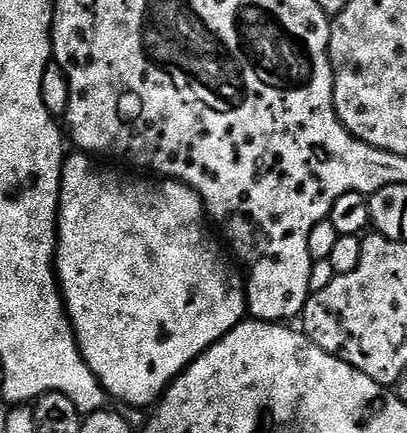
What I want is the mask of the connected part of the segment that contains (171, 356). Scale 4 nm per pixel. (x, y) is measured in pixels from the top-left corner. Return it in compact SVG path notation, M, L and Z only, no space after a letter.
M73 153L74 155L67 154L62 164L62 184L60 185L60 197L58 198L58 246L56 248L56 254L54 257L54 265L56 268L56 274L58 276L58 286L62 288L62 302L66 304L66 316L70 318L70 326L74 329L74 336L78 342L78 348L80 353L84 357L84 361L88 365L88 369L94 371L94 376L102 382L102 387L105 389L107 396L111 400L119 399L122 403L127 403L125 406L130 409L146 409L151 405L157 404L160 396L165 392L166 388L194 362L195 359L199 359L206 350L214 343L219 343L225 335L232 330L233 327L238 326L243 322L244 316L247 314L248 308L246 305L246 288L244 286L244 279L234 272L232 264L226 260L227 252L224 250L223 244L210 236L210 231L206 228L208 224L208 216L205 207L202 206L202 198L192 190L186 183L179 183L177 179L168 179L165 177L154 178L146 177L150 179L133 179L130 175L121 175L118 171L109 171L106 167L101 167L97 158L91 157L86 153Z

